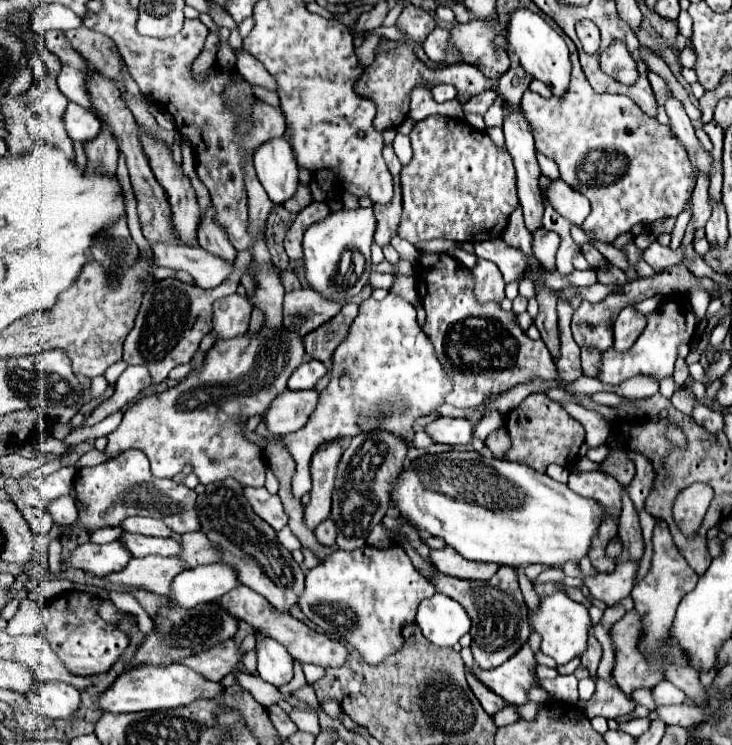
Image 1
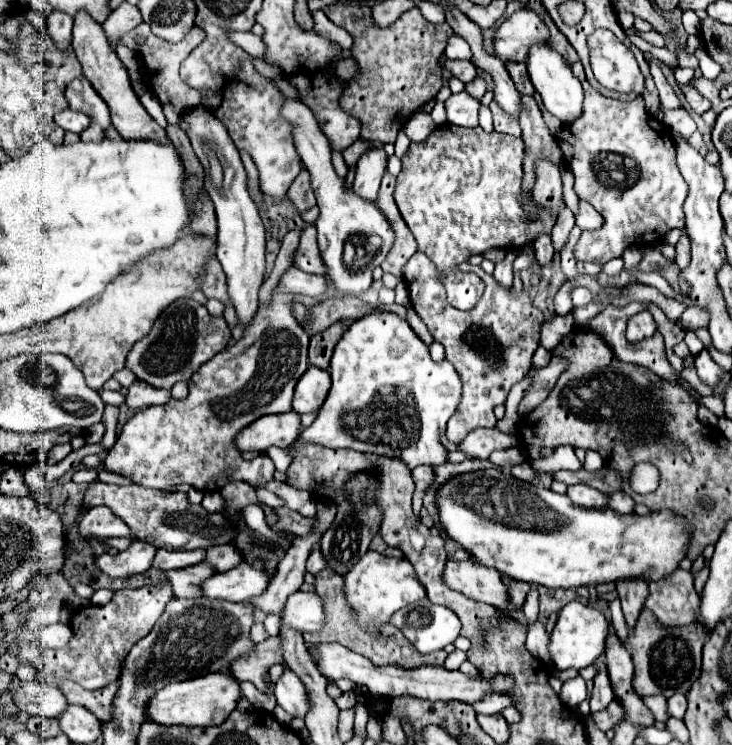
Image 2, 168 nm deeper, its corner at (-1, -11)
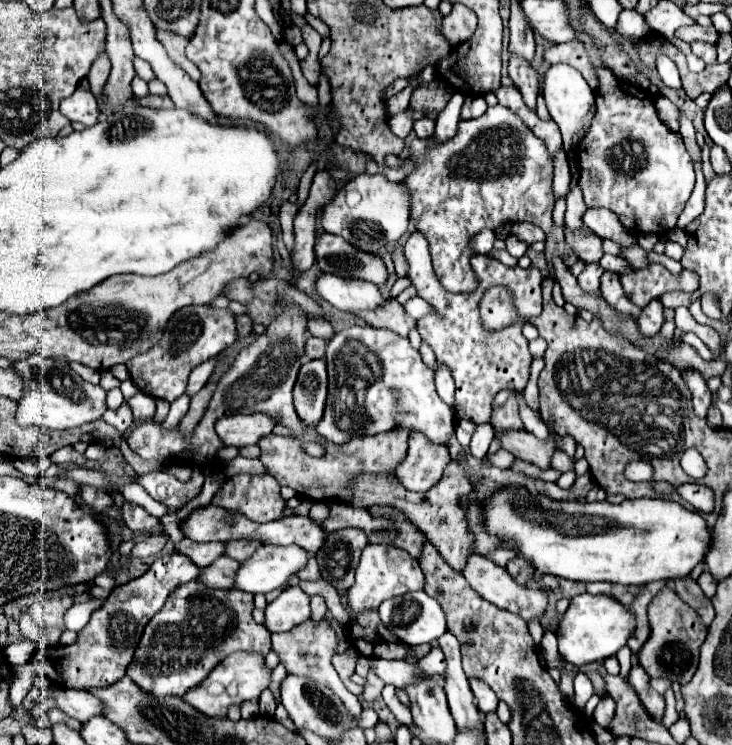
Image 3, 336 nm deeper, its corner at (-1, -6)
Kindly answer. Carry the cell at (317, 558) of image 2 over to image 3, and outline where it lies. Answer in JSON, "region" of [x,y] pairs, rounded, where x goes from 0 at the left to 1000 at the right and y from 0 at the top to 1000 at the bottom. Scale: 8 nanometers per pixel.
{"region":[[[423,746],[421,757],[407,768],[407,776],[410,779],[434,779],[437,776],[437,765],[434,765],[434,757],[432,757],[429,746]]]}

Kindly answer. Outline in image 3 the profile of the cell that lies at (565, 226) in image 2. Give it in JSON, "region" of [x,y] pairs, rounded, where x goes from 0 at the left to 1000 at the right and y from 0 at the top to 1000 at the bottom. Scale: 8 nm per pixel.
{"region":[[[765,199],[757,209],[757,260],[760,260],[760,266],[765,266],[776,258],[776,247],[779,247],[776,212],[773,212],[770,199]]]}

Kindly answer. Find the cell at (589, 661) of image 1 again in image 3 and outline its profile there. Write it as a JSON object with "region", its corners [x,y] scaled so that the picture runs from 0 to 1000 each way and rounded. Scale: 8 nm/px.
{"region":[[[822,934],[822,940],[820,940],[820,945],[814,948],[814,953],[811,953],[811,966],[822,974],[822,977],[833,977],[833,969],[836,969],[836,964],[839,964],[839,953],[842,953],[842,945],[839,945],[839,940],[836,937],[825,937]]]}

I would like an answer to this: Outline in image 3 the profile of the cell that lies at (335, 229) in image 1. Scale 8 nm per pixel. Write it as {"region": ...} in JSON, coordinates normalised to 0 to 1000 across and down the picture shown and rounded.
{"region":[[[492,234],[462,255],[459,266],[440,285],[440,306],[473,319],[497,338],[519,341],[527,325],[544,322],[560,293],[560,255],[552,244],[533,244],[525,234]]]}

